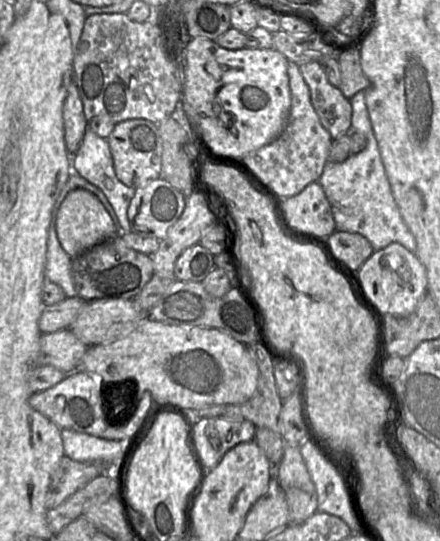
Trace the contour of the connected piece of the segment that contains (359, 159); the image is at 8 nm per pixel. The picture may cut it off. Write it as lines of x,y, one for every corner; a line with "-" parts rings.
365,91
355,93
350,103
351,131
362,133
366,137
367,145
364,150
350,155
343,162
327,161
318,179
331,205
336,230
363,235
371,243
374,251
391,243
399,243
415,253
416,239
404,222
393,197
367,111

